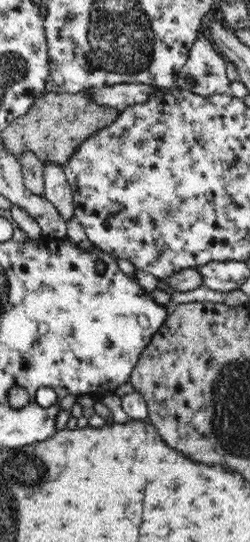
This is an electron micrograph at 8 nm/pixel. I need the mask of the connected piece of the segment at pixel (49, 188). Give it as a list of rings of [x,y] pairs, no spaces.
[[[45,162],[43,177],[45,199],[55,206],[66,222],[73,219],[75,217],[74,198],[64,173],[64,166]]]

